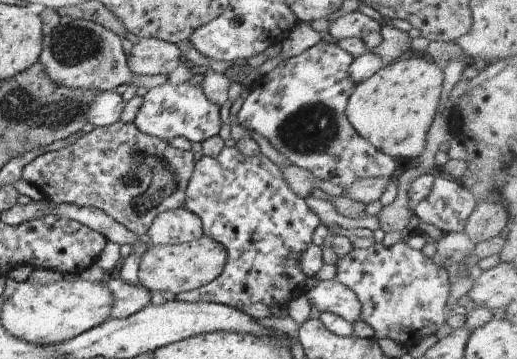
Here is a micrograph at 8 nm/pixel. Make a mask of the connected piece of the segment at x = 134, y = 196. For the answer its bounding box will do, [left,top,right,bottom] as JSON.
[22,120,195,236]

